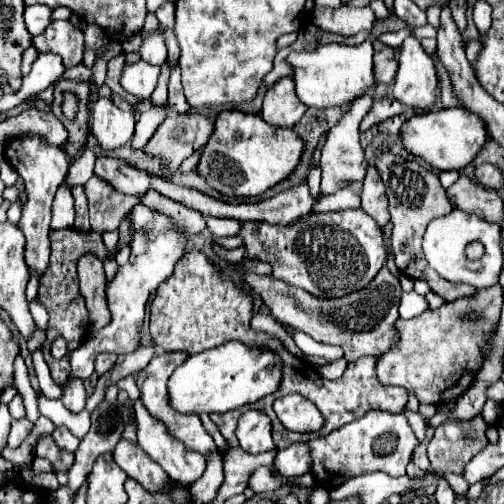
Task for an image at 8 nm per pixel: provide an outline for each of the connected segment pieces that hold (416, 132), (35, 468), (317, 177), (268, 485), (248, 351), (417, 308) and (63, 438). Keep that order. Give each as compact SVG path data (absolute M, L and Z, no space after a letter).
M456 106L456 108L440 108L422 116L414 116L402 126L400 138L408 152L424 158L436 170L462 170L474 162L478 152L488 142L488 130L480 116L472 114L462 106Z
M34 456L34 460L32 460L32 466L30 466L30 472L32 474L44 474L44 472L54 472L54 466L48 462L48 460L44 460L44 458L38 458L38 456Z
M319 164L311 168L307 177L307 182L310 187L311 195L317 198L320 193L321 182L321 168Z
M260 466L252 472L252 476L248 478L248 486L256 492L256 494L268 494L272 490L278 490L280 484L276 484L276 480L272 480L272 472L268 472L268 466Z
M230 340L218 348L192 354L168 380L170 404L184 414L228 412L274 394L282 380L282 360L268 348L246 346Z
M414 290L404 294L402 296L402 302L400 302L400 318L414 318L414 316L420 316L422 312L428 310L428 302L424 296L416 294Z
M56 426L56 430L52 432L52 438L56 440L56 444L62 448L62 450L68 450L68 452L74 452L80 444L80 438L76 438L68 428L64 426Z

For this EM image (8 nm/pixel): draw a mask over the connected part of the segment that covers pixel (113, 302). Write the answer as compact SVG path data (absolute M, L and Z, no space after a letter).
M138 204L132 210L132 228L134 238L130 244L130 260L122 268L118 268L118 274L106 288L108 296L108 308L112 314L112 320L106 328L100 332L94 332L80 348L74 350L70 358L70 378L78 376L86 380L92 376L95 370L94 360L100 352L116 352L116 354L128 354L140 344L140 328L144 322L144 310L150 294L174 272L176 262L184 256L184 248L188 242L188 236L174 226L174 222L148 206Z

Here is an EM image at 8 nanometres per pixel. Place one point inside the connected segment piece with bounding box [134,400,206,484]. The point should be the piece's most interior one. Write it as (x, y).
(181, 464)

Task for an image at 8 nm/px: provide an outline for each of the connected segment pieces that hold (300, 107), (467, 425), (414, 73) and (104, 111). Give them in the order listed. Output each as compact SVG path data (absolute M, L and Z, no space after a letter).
M282 78L264 96L264 106L260 116L272 126L292 128L304 116L306 106L300 102L294 90L294 78Z
M482 416L476 420L468 420L460 424L458 420L446 420L434 432L434 438L428 442L428 458L430 466L436 470L448 470L454 474L462 474L464 466L476 456L486 444L486 428Z
M408 38L400 46L400 58L398 58L398 72L396 72L396 84L394 84L394 96L396 100L408 104L410 108L428 108L436 102L436 92L438 88L438 76L436 68L430 56L426 56L422 44L416 38Z
M98 98L92 110L92 134L102 150L114 150L124 146L134 134L134 112L120 110L112 100Z

